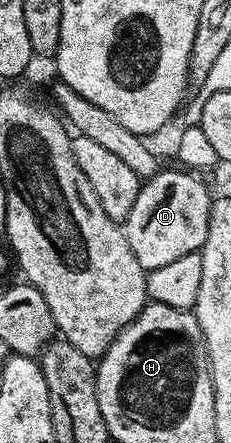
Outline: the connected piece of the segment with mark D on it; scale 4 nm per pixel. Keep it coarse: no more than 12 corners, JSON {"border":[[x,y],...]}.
{"border":[[163,168],[124,222],[147,271],[199,252],[211,190]]}

